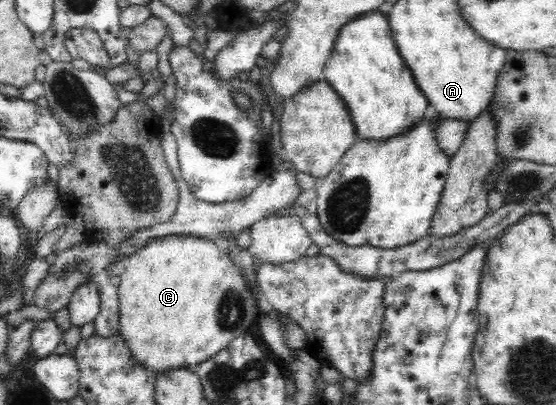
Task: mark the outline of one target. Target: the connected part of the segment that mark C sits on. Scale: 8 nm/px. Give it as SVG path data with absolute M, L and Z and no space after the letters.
M169 236L164 239L153 239L140 251L136 251L126 259L126 269L120 276L118 287L118 334L122 336L130 355L138 366L149 368L154 374L163 375L167 371L187 370L195 372L197 364L204 363L211 356L215 356L223 348L227 348L229 342L242 332L247 332L253 320L259 316L259 301L251 293L244 276L233 266L229 253L222 252L212 241L205 238L191 236Z

